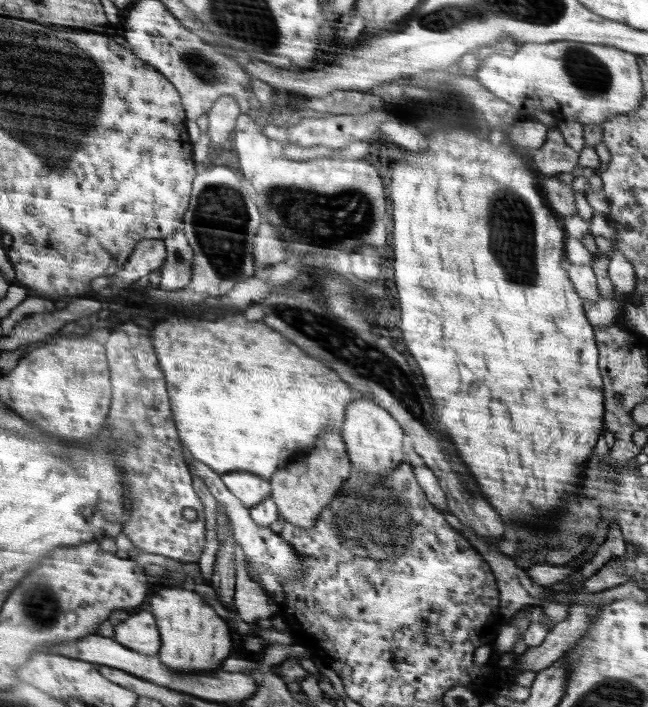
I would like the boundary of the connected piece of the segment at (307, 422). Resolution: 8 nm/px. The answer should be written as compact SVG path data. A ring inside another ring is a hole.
M226 316L222 320L216 322L182 322L182 320L172 320L166 324L160 324L156 328L156 350L160 352L160 360L164 364L166 376L168 376L168 386L170 386L171 402L174 404L173 412L176 414L176 424L179 428L179 436L183 445L186 446L193 458L207 464L214 472L223 475L232 472L252 472L262 476L264 480L270 481L282 466L286 466L288 462L292 462L307 454L314 448L318 436L326 430L326 428L342 428L344 424L344 416L346 416L346 406L350 402L354 402L358 398L356 390L352 390L344 380L338 378L338 374L324 366L320 360L304 354L298 346L290 344L280 332L274 332L272 328L268 328L262 322L246 322L242 316Z

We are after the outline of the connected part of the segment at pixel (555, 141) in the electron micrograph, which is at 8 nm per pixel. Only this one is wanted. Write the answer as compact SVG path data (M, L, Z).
M557 127L549 129L544 144L531 153L531 167L537 175L572 173L579 161L579 152L572 150Z

